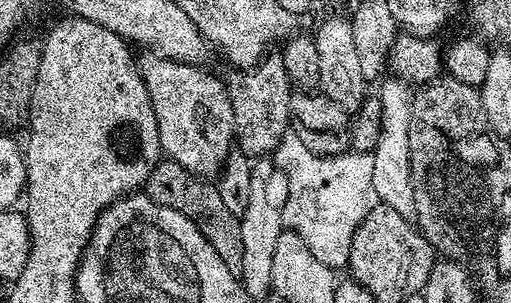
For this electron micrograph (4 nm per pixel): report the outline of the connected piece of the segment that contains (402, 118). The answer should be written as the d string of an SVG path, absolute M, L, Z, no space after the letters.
M391 76L388 79L388 82L377 91L377 97L381 104L381 136L377 136L377 144L374 150L370 151L373 160L373 192L377 192L382 205L397 208L397 212L401 212L401 216L411 220L415 217L411 153L409 152L409 120L413 111L413 90L401 78Z

